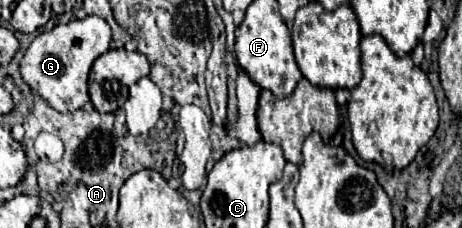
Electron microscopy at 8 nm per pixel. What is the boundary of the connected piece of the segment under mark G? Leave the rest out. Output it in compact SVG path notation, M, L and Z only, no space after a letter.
M85 16L69 24L57 24L49 32L41 32L27 48L21 60L21 76L43 100L57 112L75 112L89 102L87 78L93 62L109 50L111 28L99 16Z

